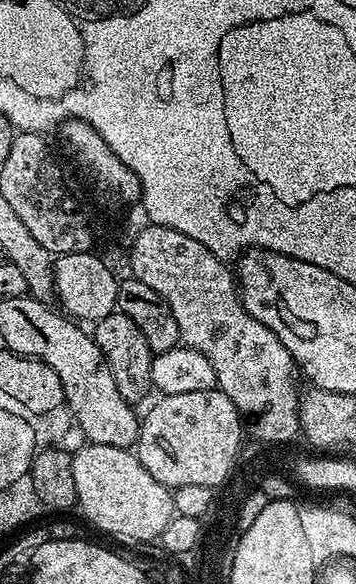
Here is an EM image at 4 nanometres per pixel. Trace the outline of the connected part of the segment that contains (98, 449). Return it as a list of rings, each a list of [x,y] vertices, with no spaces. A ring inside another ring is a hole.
[[[87,444],[72,454],[72,467],[78,510],[90,525],[120,542],[155,543],[176,514],[172,490],[154,480],[131,449]]]

